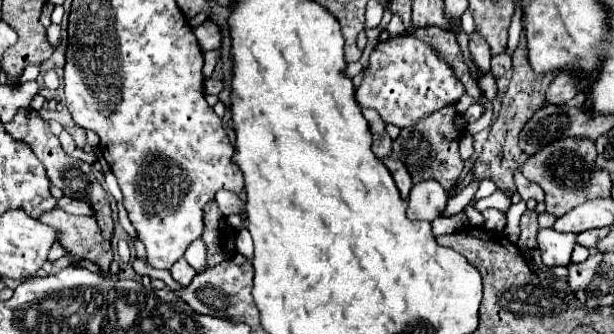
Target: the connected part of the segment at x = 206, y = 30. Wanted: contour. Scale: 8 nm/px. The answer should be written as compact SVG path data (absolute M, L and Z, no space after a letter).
M203 21L199 27L193 27L193 33L199 41L199 47L201 51L209 51L209 49L217 49L221 45L221 35L219 35L219 29L213 21Z

